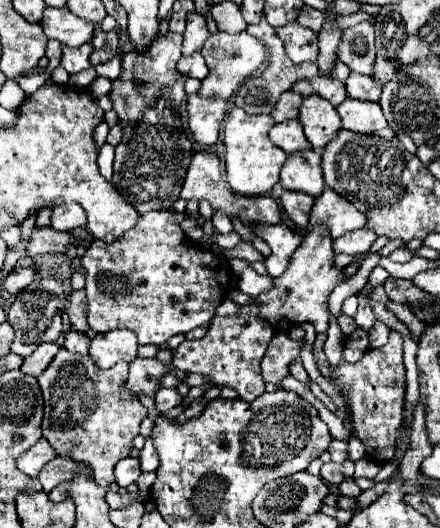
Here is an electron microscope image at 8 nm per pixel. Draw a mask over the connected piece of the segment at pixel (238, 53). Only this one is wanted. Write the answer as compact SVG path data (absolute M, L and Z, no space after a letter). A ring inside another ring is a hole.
M241 31L237 35L215 33L205 41L201 55L205 57L209 75L203 79L197 95L205 99L229 99L237 91L237 87L243 83L243 79L249 77L267 61L267 47L263 47L263 43L251 37L247 31Z

